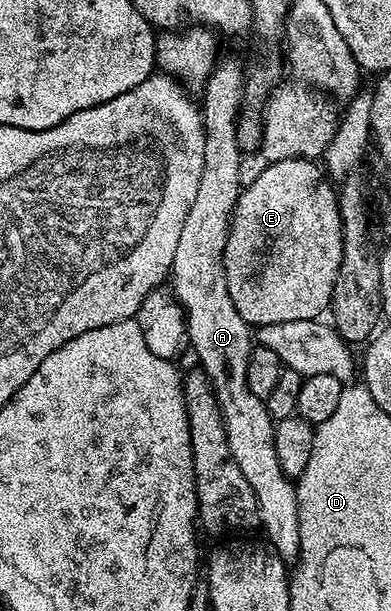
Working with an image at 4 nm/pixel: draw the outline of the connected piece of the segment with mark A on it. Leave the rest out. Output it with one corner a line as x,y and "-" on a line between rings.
222,56
217,64
213,66
211,75
205,81
203,92
205,92
205,102
200,102
201,120
205,123
205,142
203,143
203,175
199,179
199,192
195,194
195,203
191,203
191,211
187,211
187,219
183,219
183,232
179,235
179,247
175,247
175,259
173,260
173,268
171,270
171,289
176,293
177,301
184,307
189,323
189,331
187,334
188,344
193,345
193,349
197,352
200,368
204,369
209,381
213,385
213,390
217,396
217,402
221,408
221,414
225,420
225,430
227,431
227,443
231,447
231,453
235,455
235,461
239,463
239,471
243,471
247,483
251,483
251,487
255,491
255,499
257,500
257,513
261,517
260,528
265,529
268,544
273,546
273,550
277,552
286,563
293,563
300,558
301,544
299,543
299,503
297,502
296,484
285,474
283,467
279,467
279,455
275,453
275,431
274,420
266,407
264,400
253,394
251,387
247,387
247,363
249,362
249,351
253,348
255,341
251,336
251,326
245,322
243,315
239,315
239,311
235,311
235,303
231,303
231,291
227,291
227,279
225,278
225,268
223,267
223,251
227,247
227,239
229,238
229,228
233,222
233,212
237,206
237,201
241,197
242,186
239,179
239,165
243,158
243,150
237,139
237,118
239,110
243,104
243,94
245,91
245,69
233,57

